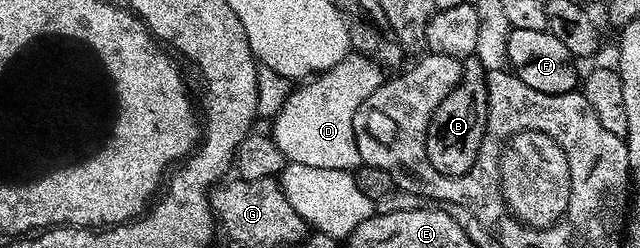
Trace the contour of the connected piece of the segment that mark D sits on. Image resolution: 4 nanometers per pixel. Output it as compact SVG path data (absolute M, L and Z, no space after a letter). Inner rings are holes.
M349 54L333 68L301 83L301 88L293 87L286 102L270 120L270 135L285 161L346 172L361 167L354 138L354 114L358 114L358 106L362 106L385 79L385 73L375 60Z

